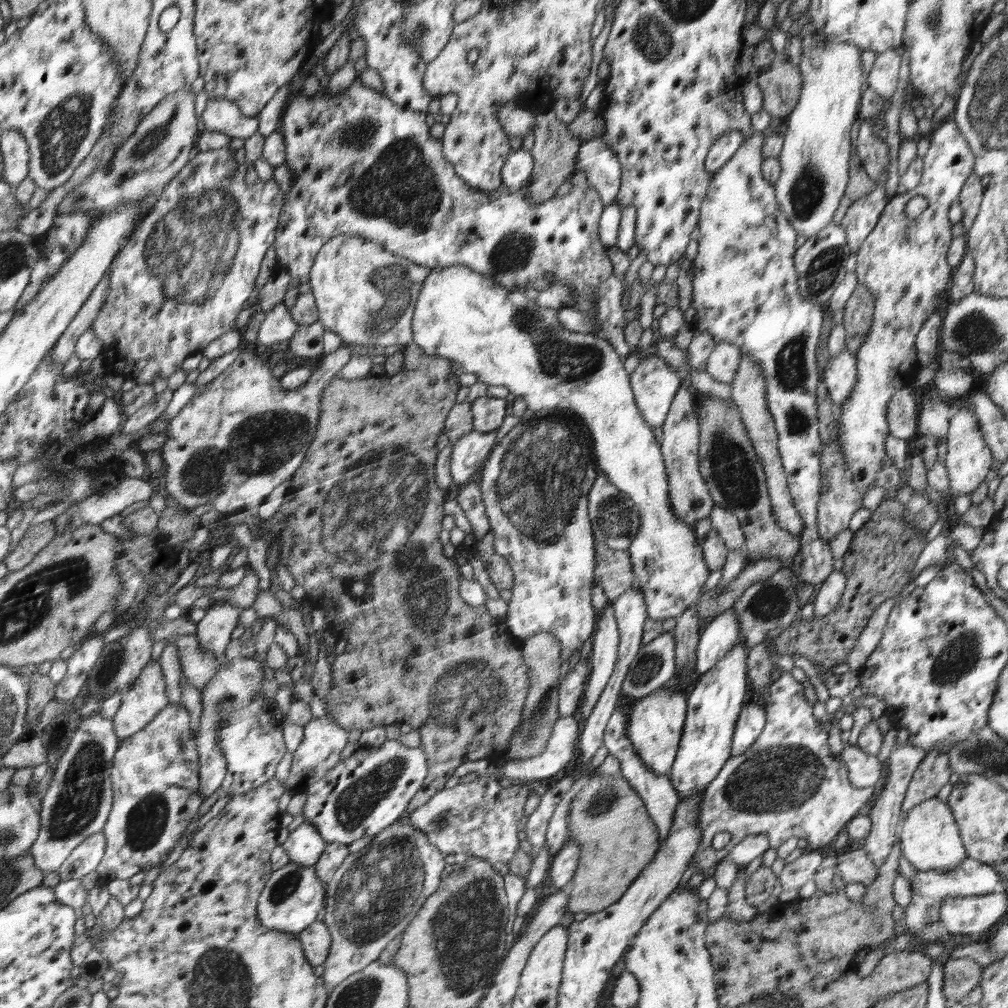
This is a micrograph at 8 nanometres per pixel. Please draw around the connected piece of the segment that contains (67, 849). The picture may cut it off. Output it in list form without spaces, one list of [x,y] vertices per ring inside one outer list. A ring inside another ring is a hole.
[[[95,712],[83,719],[78,732],[76,732],[73,741],[70,743],[69,749],[62,757],[57,773],[47,790],[46,797],[43,799],[41,835],[31,850],[33,857],[36,859],[37,867],[41,868],[46,875],[54,872],[54,870],[59,871],[70,858],[70,855],[85,840],[105,830],[106,821],[113,803],[113,788],[109,770],[119,741],[113,731],[113,720]]]

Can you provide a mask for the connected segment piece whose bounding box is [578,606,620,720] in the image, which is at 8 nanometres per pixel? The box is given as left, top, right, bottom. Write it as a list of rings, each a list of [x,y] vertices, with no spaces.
[[[611,606],[606,607],[598,620],[597,631],[593,634],[592,651],[589,654],[590,673],[588,686],[584,690],[584,702],[578,708],[582,720],[588,720],[593,708],[598,704],[608,686],[608,682],[617,664],[617,652],[620,644],[620,629],[617,617]]]

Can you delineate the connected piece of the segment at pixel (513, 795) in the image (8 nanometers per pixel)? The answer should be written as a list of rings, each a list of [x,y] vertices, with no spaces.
[[[478,776],[472,782],[458,783],[452,788],[442,788],[428,802],[409,814],[410,824],[420,828],[430,843],[441,852],[454,855],[471,854],[492,861],[494,869],[505,875],[517,854],[518,820],[525,816],[525,804],[530,795],[526,785],[501,786],[490,777]]]

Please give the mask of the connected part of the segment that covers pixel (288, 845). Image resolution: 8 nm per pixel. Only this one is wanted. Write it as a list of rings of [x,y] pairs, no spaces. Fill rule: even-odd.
[[[305,820],[292,833],[284,834],[281,845],[292,862],[314,866],[327,842],[320,836],[318,829]]]

